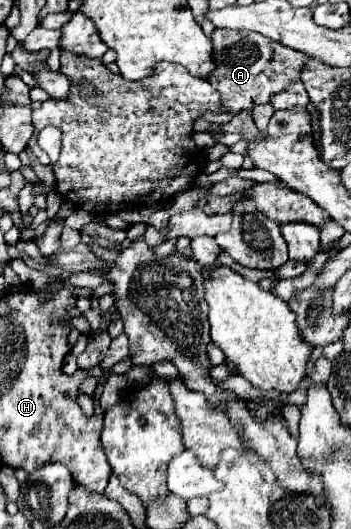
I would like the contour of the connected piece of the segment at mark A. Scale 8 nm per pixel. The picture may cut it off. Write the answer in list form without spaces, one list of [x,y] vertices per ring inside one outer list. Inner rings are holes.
[[[214,29],[212,39],[212,59],[214,71],[206,77],[206,81],[220,93],[220,101],[230,115],[238,115],[242,111],[254,111],[256,105],[270,103],[272,95],[282,93],[292,85],[292,81],[302,81],[300,73],[304,65],[310,61],[308,55],[288,49],[278,41],[272,41],[260,33],[252,31],[232,31],[232,29]]]

